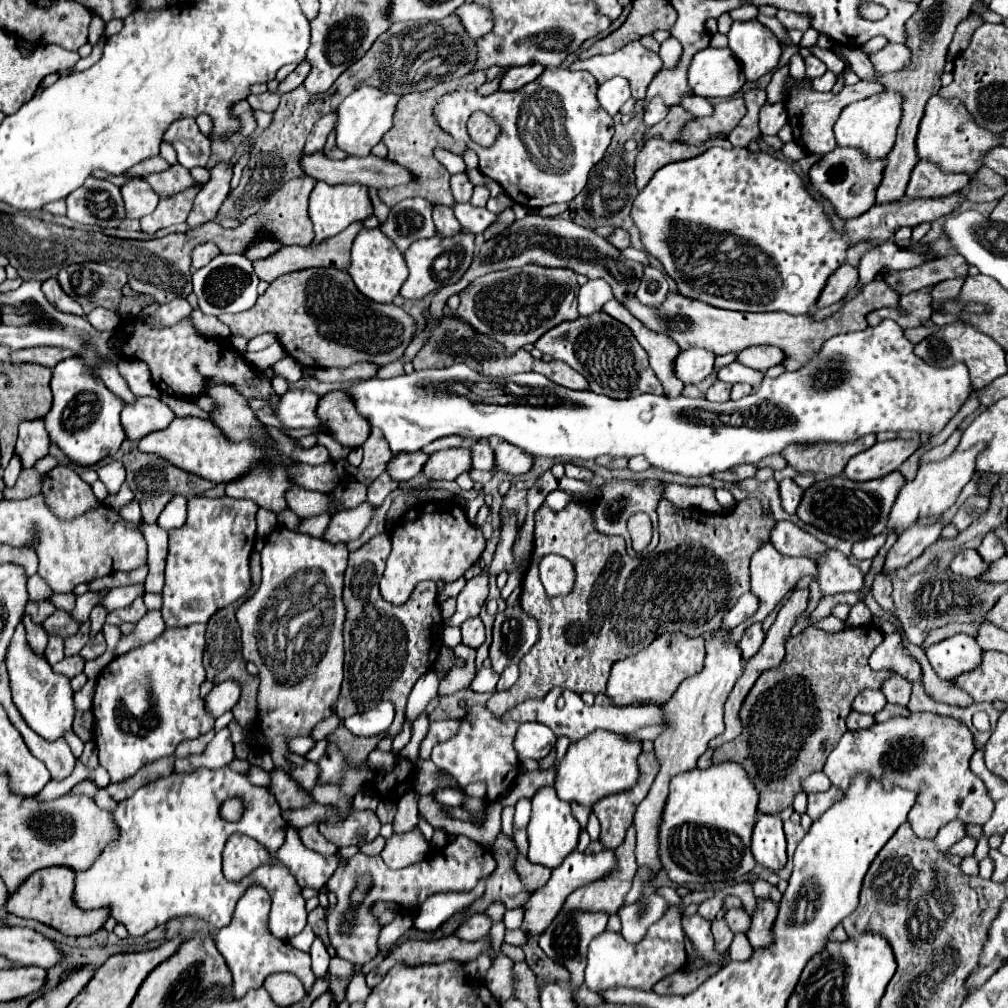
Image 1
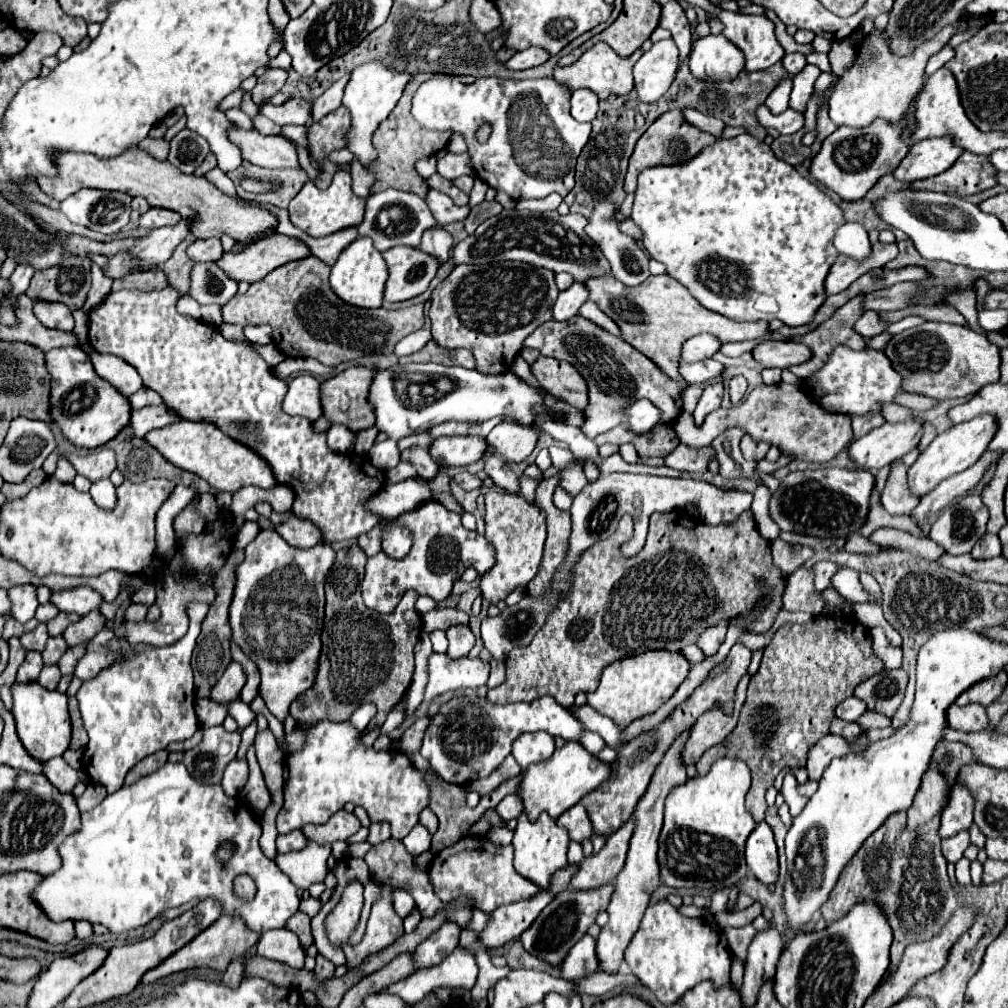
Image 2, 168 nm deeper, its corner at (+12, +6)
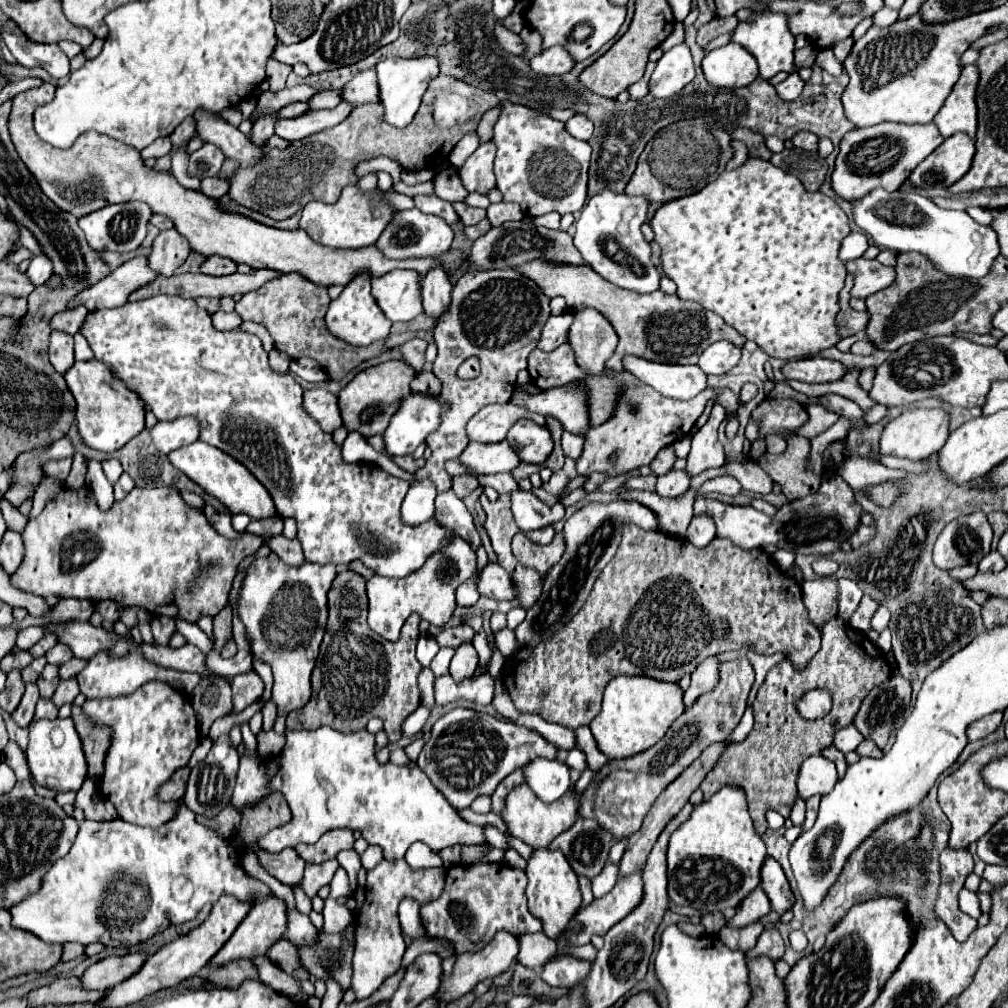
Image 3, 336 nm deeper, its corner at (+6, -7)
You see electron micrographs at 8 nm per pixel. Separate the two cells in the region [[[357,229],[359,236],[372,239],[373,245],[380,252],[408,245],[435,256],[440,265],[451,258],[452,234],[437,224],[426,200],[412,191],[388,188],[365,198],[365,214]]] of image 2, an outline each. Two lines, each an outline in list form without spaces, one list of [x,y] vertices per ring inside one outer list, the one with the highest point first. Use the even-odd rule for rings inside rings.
[[[388,188],[365,198],[365,214],[357,229],[359,236],[372,239],[378,251],[383,252],[401,245],[419,248],[424,231],[435,225],[425,199],[412,191]]]
[[[437,224],[424,231],[419,249],[435,256],[440,265],[445,264],[451,258],[452,239],[452,234]]]

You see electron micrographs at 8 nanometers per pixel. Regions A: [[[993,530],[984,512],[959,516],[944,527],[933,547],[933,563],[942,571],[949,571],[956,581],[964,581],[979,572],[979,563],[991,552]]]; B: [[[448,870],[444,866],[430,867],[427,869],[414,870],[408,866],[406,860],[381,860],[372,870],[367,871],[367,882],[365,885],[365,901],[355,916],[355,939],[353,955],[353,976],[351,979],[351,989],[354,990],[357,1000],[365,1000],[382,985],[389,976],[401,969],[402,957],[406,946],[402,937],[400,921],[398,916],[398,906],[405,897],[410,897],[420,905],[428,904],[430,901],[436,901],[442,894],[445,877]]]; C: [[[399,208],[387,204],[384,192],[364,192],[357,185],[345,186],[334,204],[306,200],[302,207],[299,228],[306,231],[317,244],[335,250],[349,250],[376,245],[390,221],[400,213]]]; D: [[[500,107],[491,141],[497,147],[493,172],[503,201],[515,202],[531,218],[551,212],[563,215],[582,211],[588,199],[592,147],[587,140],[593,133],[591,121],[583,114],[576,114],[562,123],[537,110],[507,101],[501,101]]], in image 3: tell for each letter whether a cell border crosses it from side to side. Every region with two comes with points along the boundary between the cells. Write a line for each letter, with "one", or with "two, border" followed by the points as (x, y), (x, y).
A: two, border (978, 565), (967, 563), (948, 570)
B: one
C: one
D: two, border (563, 123), (563, 128), (570, 135), (586, 141)

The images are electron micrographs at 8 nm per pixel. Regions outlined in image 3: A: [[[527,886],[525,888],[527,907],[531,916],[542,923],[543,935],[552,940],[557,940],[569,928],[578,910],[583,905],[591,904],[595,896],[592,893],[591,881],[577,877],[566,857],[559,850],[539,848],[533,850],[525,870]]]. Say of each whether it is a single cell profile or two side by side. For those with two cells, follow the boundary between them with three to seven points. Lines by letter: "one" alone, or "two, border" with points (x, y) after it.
A: two, border (579, 877), (578, 887), (583, 904)

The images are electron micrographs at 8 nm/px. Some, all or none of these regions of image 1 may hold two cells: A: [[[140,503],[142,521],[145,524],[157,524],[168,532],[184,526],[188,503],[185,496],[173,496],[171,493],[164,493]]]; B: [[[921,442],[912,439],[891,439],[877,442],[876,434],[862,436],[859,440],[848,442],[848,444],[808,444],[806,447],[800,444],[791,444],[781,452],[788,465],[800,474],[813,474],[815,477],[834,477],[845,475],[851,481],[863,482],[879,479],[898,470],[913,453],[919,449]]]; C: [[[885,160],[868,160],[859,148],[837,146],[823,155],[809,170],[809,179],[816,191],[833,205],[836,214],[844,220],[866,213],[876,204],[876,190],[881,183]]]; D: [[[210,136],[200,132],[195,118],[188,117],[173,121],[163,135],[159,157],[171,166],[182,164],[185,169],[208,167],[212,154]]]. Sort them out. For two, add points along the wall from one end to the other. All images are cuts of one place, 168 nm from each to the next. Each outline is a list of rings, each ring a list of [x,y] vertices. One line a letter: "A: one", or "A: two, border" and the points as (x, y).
A: two, border (173, 496), (158, 513), (157, 523)
B: two, border (877, 442), (856, 454), (845, 465), (843, 473)
C: one
D: two, border (163, 140), (167, 140), (172, 146), (176, 153), (177, 163)

